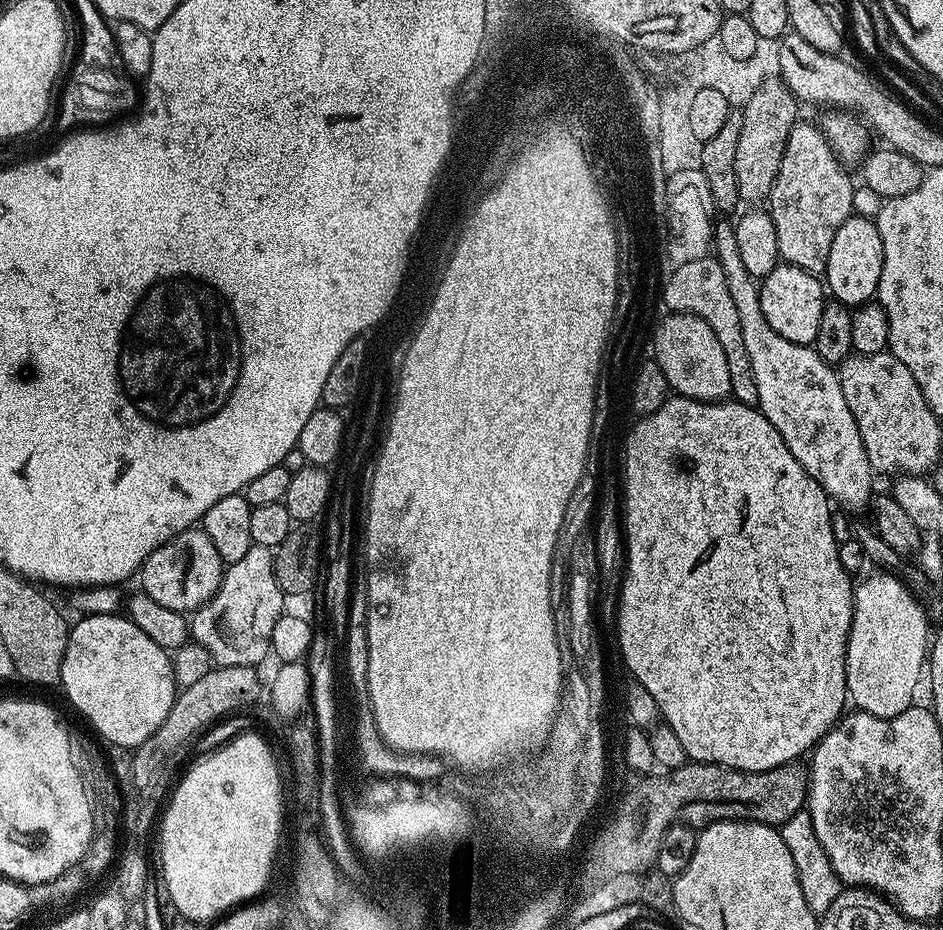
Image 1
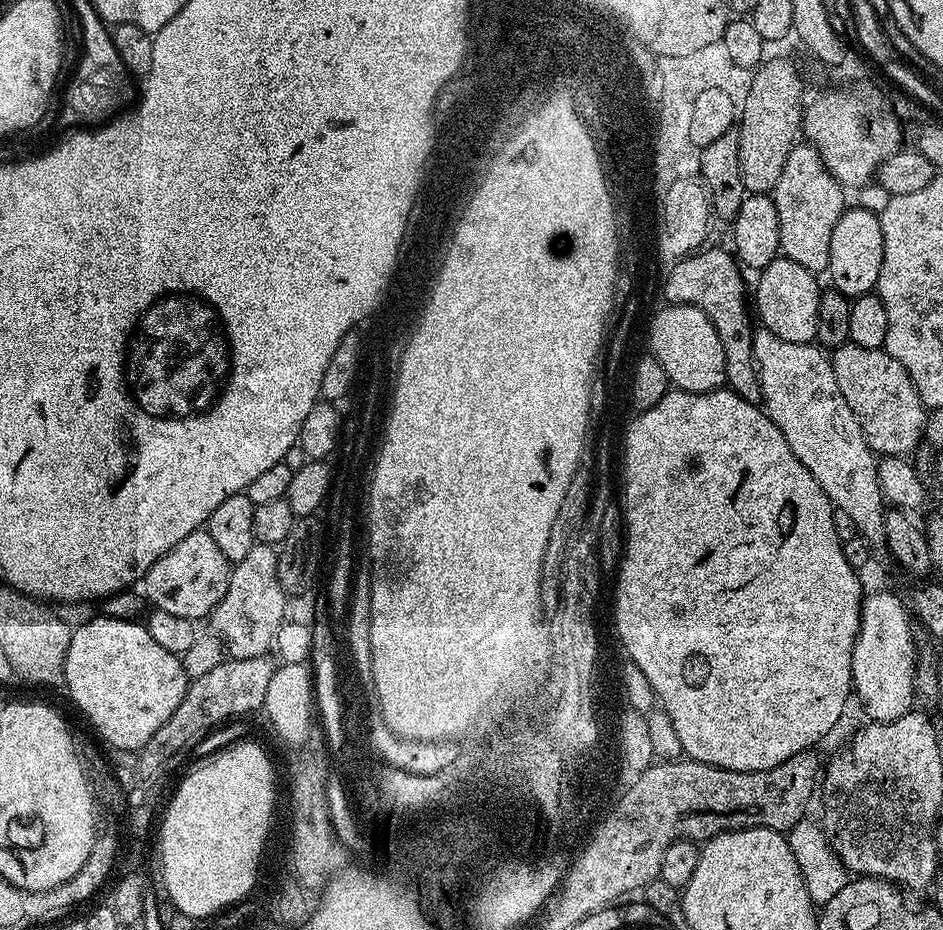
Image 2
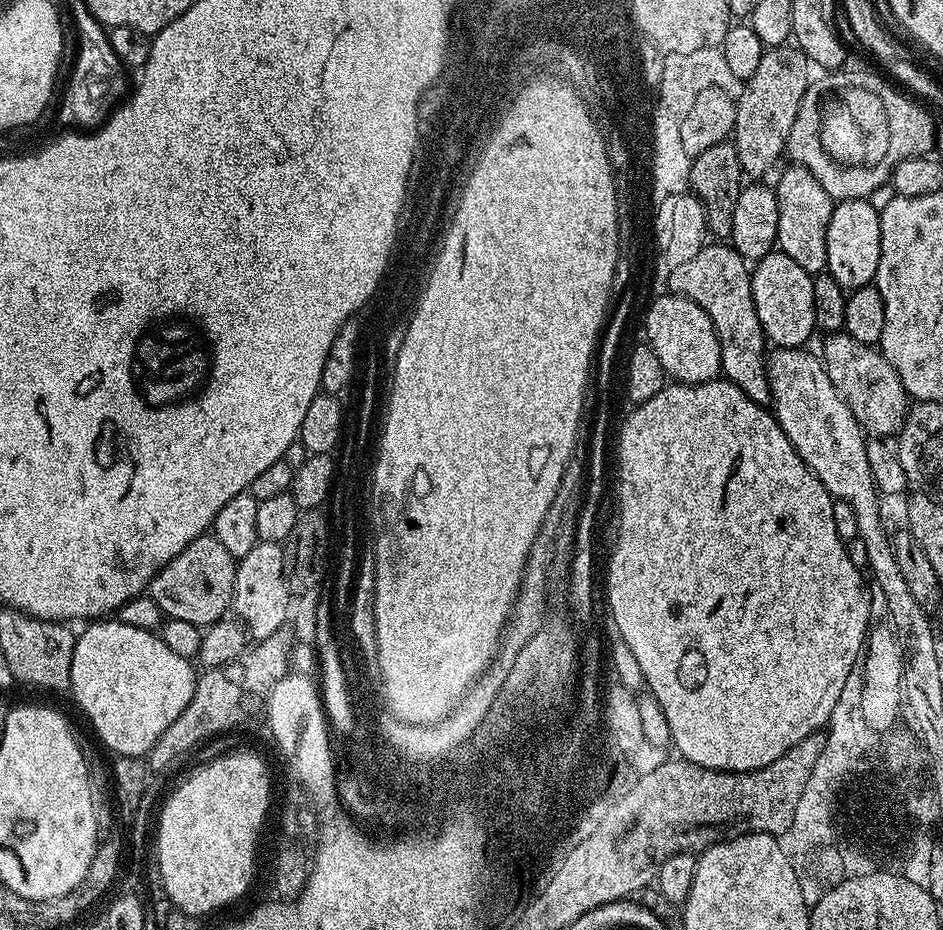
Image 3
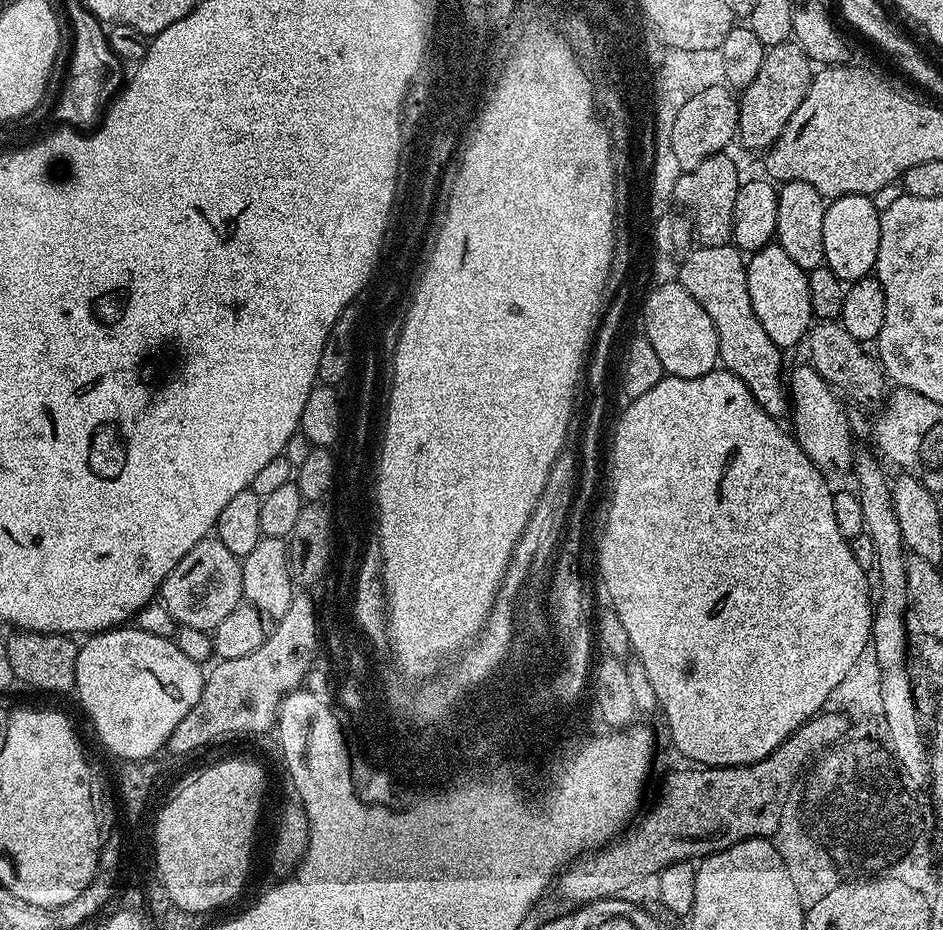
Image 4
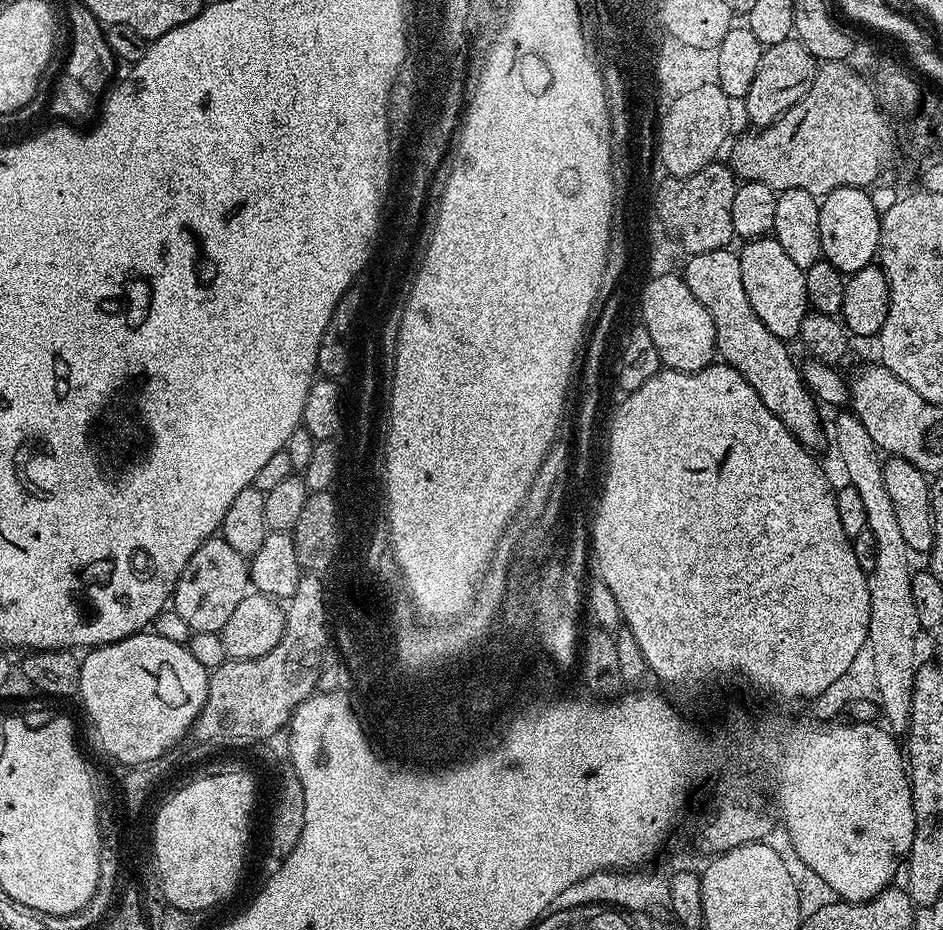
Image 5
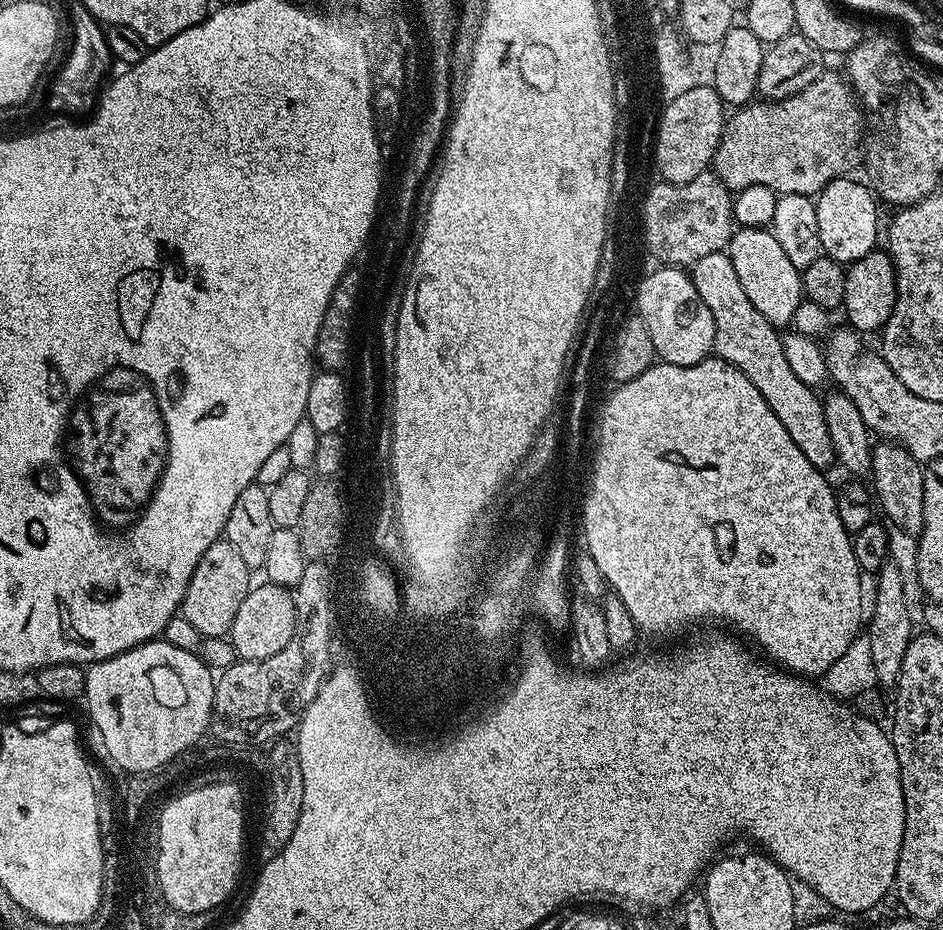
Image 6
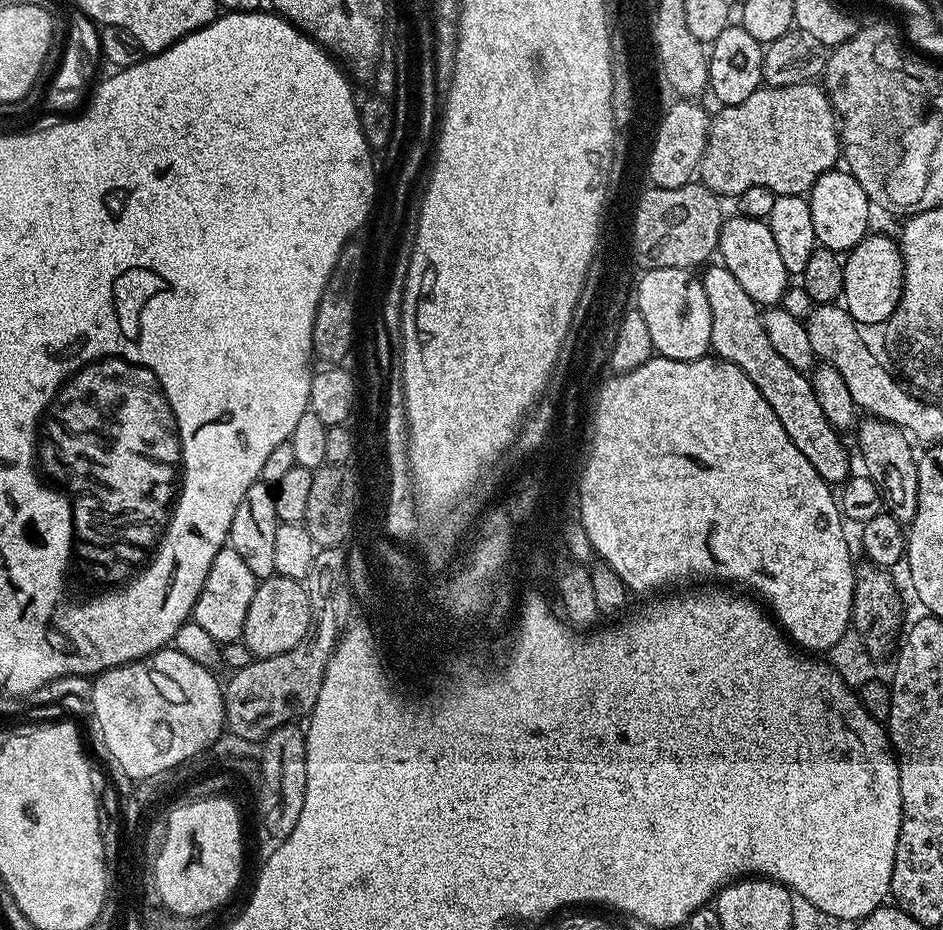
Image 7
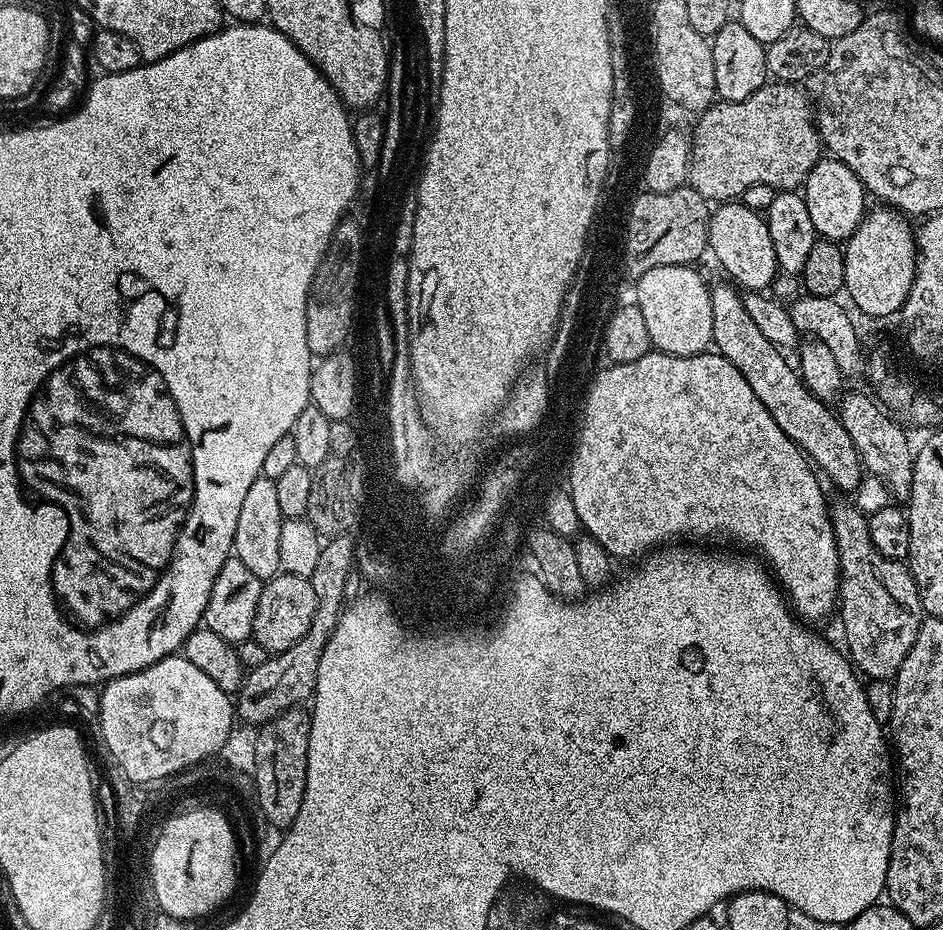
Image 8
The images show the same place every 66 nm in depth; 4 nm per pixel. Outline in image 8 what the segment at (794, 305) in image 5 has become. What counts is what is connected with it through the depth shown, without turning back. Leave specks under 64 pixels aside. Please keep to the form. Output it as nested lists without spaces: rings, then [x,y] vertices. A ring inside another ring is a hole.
[[[724,202],[717,208],[720,209],[718,209],[717,212],[715,209],[708,217],[708,246],[711,255],[716,255],[717,262],[733,276],[731,279],[735,281],[741,289],[767,289],[778,275],[776,255],[774,254],[774,242],[770,242],[770,230],[768,229],[767,219],[765,219],[761,213],[747,208],[743,202]]]

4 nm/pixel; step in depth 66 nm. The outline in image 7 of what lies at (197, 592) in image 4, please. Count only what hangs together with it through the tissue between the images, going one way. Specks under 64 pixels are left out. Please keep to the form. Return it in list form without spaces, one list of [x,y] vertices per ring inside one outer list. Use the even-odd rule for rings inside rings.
[[[225,546],[222,550],[218,550],[218,554],[214,554],[214,562],[210,562],[210,570],[206,574],[206,582],[202,586],[202,590],[196,599],[196,605],[192,607],[191,619],[196,621],[211,638],[214,638],[220,646],[241,639],[244,634],[244,619],[246,618],[246,610],[250,606],[250,602],[254,599],[256,593],[256,585],[258,581],[254,574],[250,574],[249,568],[246,566],[244,559],[238,554],[238,550],[234,550],[230,546]]]

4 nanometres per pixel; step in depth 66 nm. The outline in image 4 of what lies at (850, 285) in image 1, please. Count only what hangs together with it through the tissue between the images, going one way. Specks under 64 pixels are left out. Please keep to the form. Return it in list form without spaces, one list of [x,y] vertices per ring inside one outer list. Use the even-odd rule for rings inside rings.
[[[837,196],[824,209],[822,246],[824,264],[845,282],[863,280],[876,267],[880,241],[880,213],[871,196]]]

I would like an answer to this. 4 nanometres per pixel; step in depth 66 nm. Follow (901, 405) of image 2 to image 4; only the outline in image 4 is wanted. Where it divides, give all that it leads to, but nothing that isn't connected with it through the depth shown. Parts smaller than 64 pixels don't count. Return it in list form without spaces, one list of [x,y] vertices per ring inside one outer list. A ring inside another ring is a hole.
[[[822,320],[813,323],[808,330],[806,345],[808,344],[808,356],[811,366],[815,368],[828,385],[831,385],[837,393],[849,396],[856,404],[879,405],[885,399],[886,377],[883,368],[875,359],[868,357],[868,352],[861,341],[850,338],[844,325],[834,320]]]

